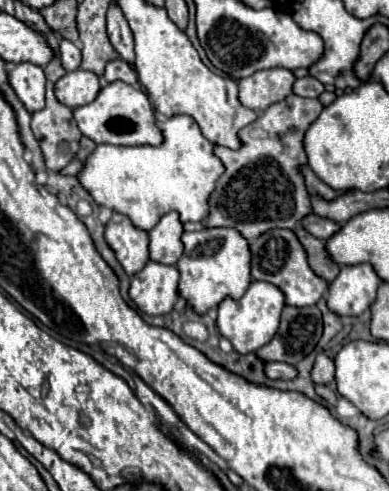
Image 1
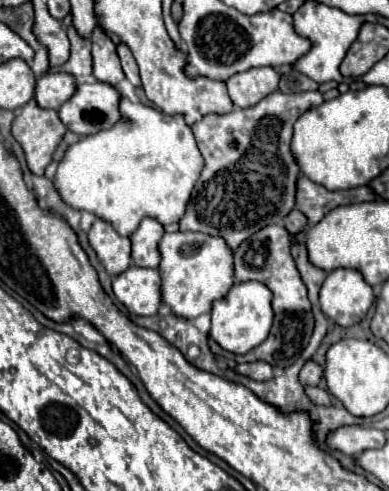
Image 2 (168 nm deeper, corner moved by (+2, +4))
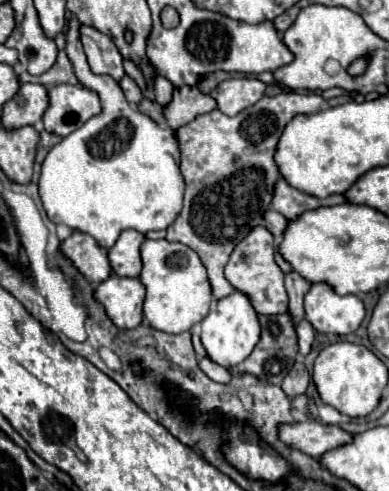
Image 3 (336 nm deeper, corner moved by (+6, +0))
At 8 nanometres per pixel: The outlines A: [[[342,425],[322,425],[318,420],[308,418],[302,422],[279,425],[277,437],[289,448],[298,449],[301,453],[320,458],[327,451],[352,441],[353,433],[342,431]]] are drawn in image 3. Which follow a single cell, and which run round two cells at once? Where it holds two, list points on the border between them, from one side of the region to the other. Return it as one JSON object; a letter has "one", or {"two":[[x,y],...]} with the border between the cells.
{"A":"one"}

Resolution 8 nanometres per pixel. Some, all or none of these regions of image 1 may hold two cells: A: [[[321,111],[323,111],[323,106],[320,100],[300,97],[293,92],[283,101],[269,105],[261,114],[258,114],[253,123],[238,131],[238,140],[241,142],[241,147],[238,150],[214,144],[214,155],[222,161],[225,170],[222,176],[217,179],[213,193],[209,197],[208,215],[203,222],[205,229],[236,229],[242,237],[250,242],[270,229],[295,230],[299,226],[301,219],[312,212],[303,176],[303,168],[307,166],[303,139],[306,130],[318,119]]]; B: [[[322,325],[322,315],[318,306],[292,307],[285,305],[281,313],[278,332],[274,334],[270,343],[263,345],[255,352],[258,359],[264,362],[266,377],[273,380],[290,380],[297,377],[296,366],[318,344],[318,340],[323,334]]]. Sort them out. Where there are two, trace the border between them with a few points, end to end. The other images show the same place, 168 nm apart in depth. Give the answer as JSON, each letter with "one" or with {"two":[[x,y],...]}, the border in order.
{"A":"one","B":{"two":[[264,362],[282,361],[295,367]]}}

